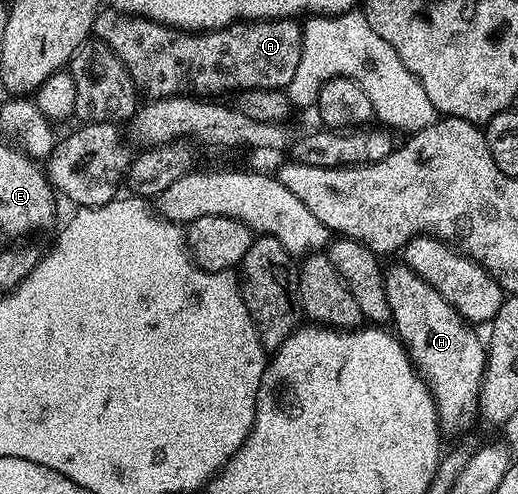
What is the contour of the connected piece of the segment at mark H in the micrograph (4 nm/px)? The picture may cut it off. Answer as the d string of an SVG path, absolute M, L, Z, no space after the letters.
M396 263L391 270L388 268L384 272L384 285L393 332L403 342L412 365L431 392L440 430L446 436L447 433L451 437L461 436L477 416L479 386L487 370L484 338L479 338L462 315L406 265Z

